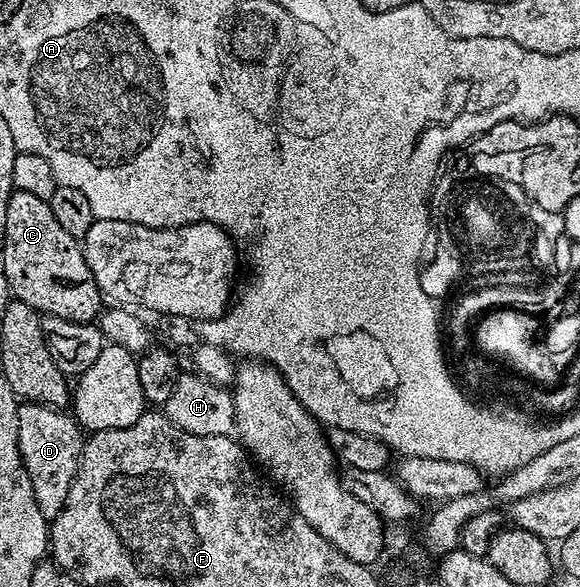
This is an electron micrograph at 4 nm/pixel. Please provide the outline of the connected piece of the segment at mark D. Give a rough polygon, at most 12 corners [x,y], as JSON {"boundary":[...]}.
{"boundary":[[53,405],[18,406],[36,507],[52,519],[78,474],[84,433]]}

